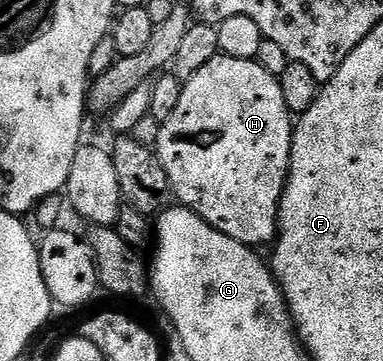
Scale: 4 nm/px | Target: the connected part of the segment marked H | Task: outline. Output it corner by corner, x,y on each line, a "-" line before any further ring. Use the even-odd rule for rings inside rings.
217,54
196,70
181,88
182,93
174,100
174,109
161,121
156,147
158,166
166,173
173,199
175,196
181,207
189,208
208,222
208,226
228,238
236,238
236,242
269,245
276,236
278,201
289,165
292,135
292,113
282,97
278,76
257,59
241,60

